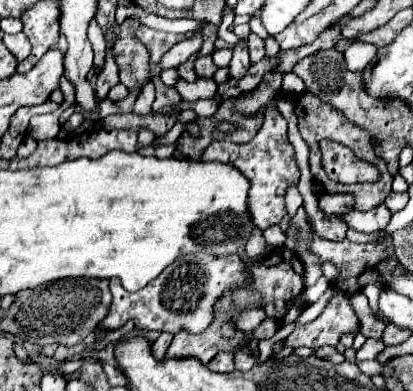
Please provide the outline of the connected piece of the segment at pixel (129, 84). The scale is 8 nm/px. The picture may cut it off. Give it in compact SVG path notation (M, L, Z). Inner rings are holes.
M126 20L120 30L122 30L122 40L118 40L112 46L112 56L118 64L120 70L120 82L126 84L126 88L136 88L142 86L148 78L148 50L132 40L132 32L138 28L136 20Z

